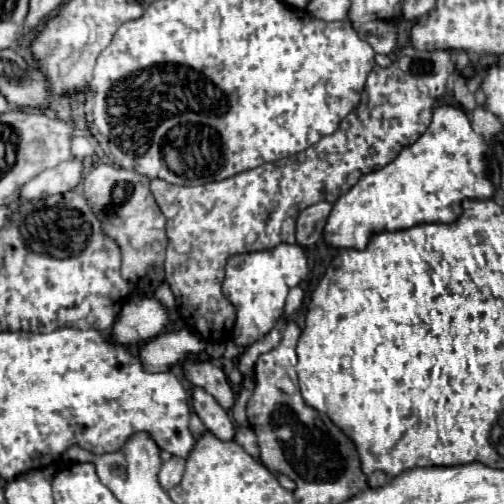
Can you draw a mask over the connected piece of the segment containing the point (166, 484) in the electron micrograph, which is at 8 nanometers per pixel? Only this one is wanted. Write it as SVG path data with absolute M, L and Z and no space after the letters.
M173 456L169 462L163 462L159 472L159 484L163 490L171 490L175 484L181 482L185 472L185 460L179 456Z

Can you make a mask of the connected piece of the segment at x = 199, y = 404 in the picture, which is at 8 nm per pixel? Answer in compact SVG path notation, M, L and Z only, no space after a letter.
M197 386L193 388L191 398L193 398L193 408L203 420L203 424L207 426L207 430L219 436L219 440L233 440L235 426L227 416L227 412L219 406L219 402L211 394L207 394L203 388L197 388Z

